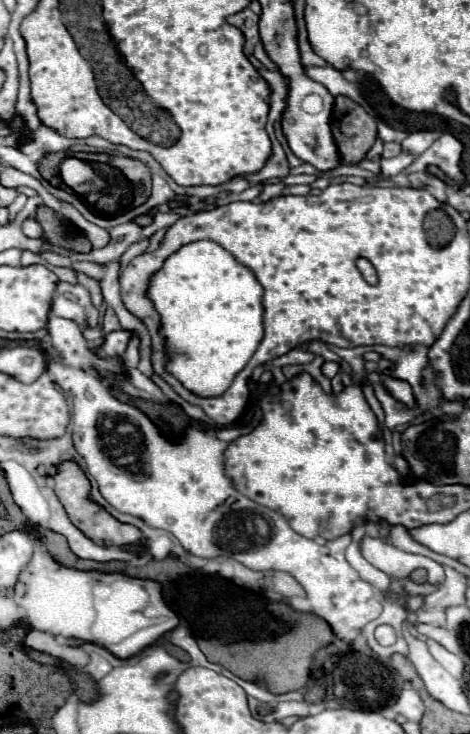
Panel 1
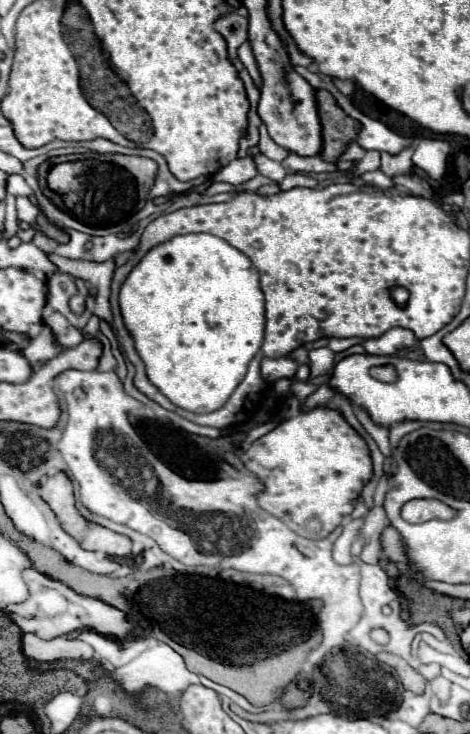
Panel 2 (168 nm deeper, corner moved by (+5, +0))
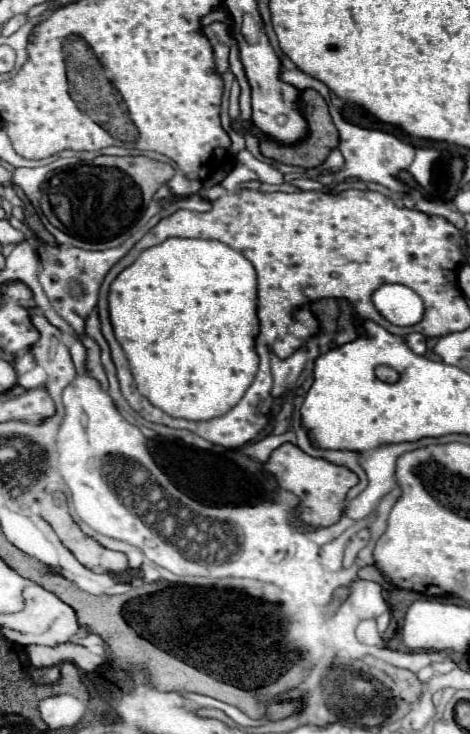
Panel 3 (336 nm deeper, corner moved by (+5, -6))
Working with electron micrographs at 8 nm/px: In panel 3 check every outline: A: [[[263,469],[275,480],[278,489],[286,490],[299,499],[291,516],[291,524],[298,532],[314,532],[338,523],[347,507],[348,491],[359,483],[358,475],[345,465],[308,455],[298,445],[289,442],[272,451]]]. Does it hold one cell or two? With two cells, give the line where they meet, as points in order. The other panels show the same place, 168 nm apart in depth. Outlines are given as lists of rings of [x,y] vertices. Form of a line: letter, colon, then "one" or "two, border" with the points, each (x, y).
A: one

